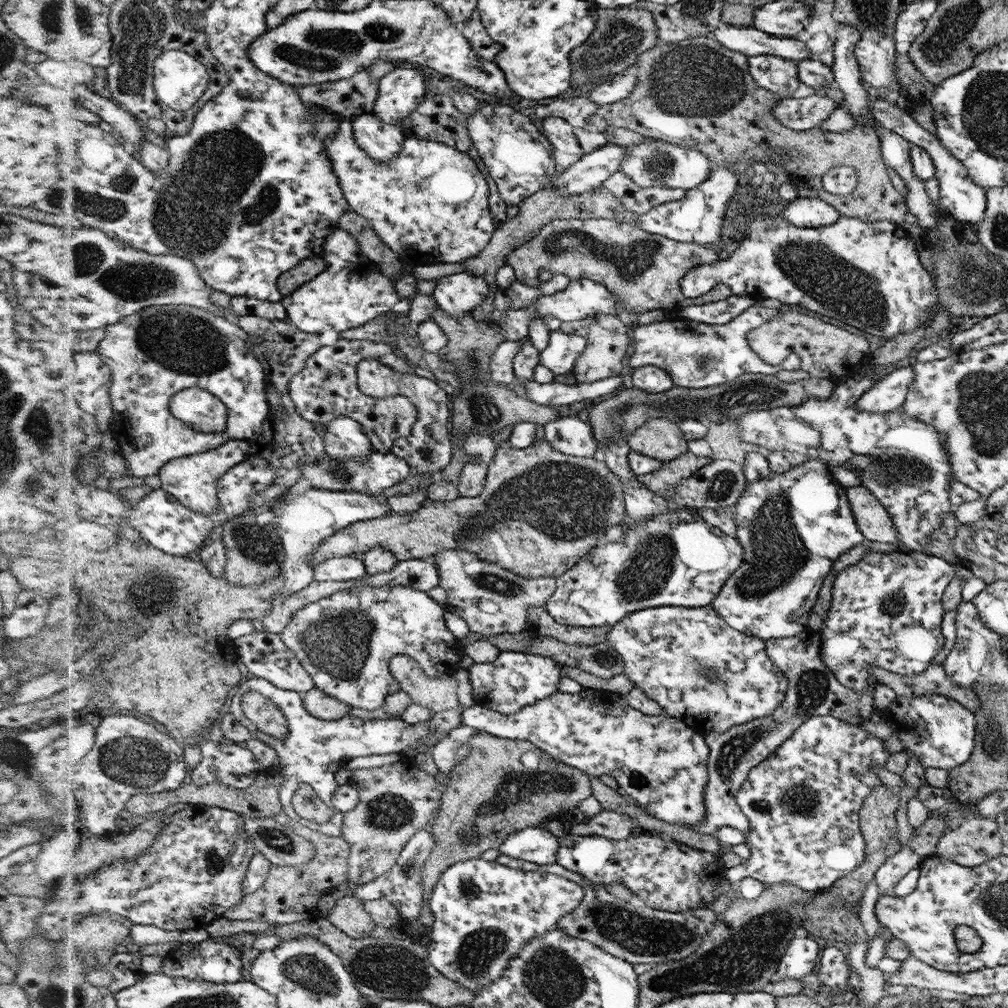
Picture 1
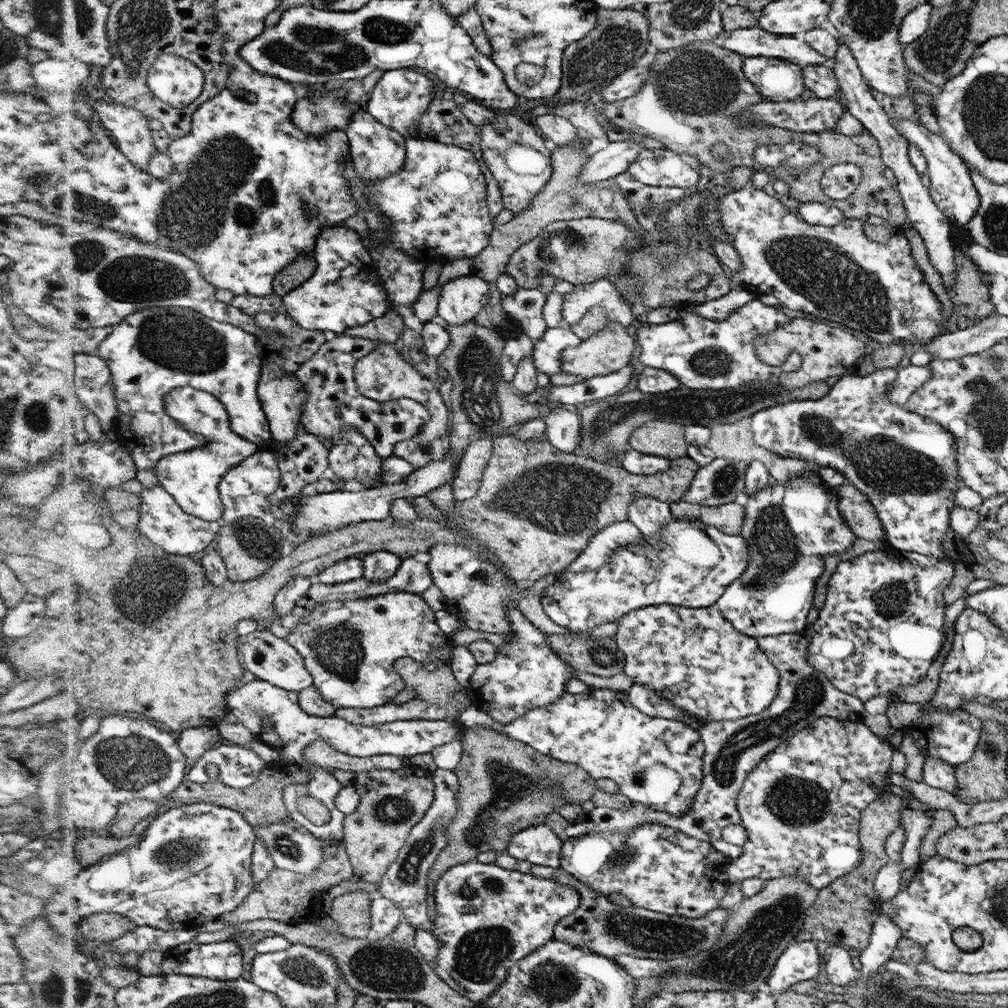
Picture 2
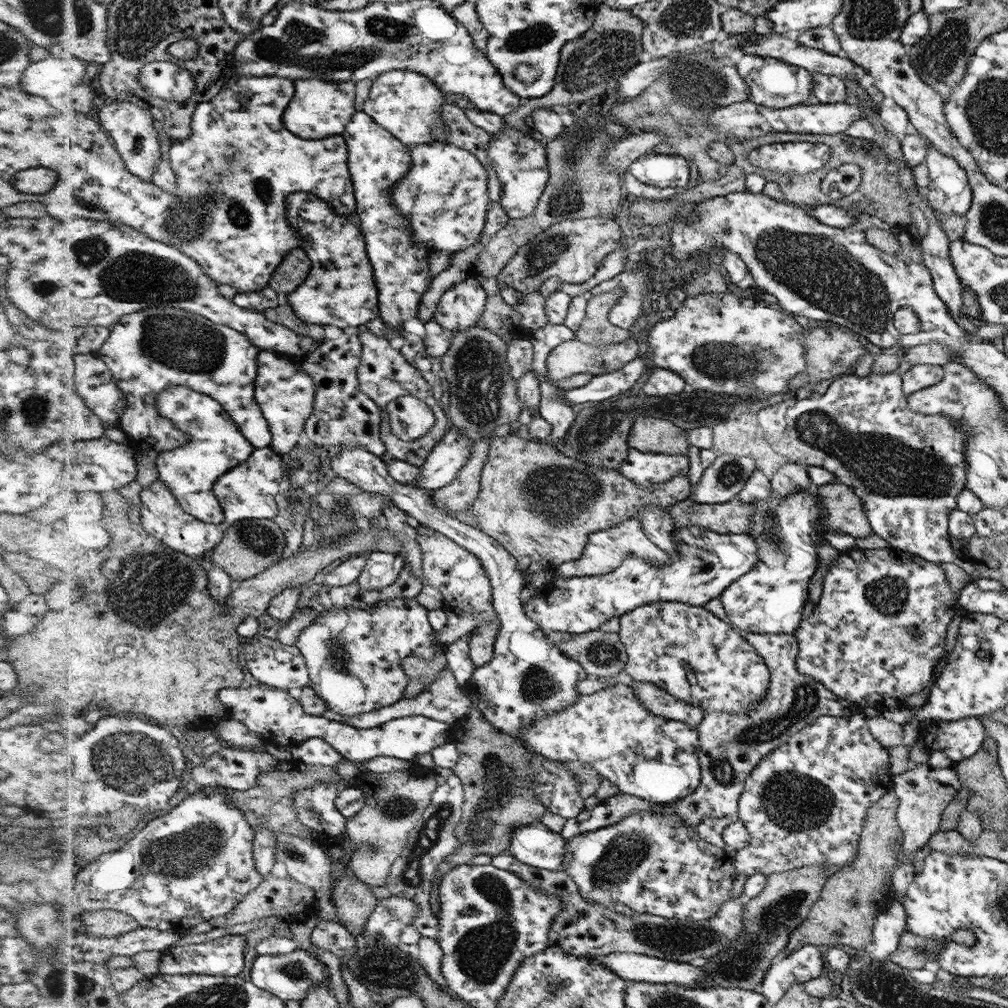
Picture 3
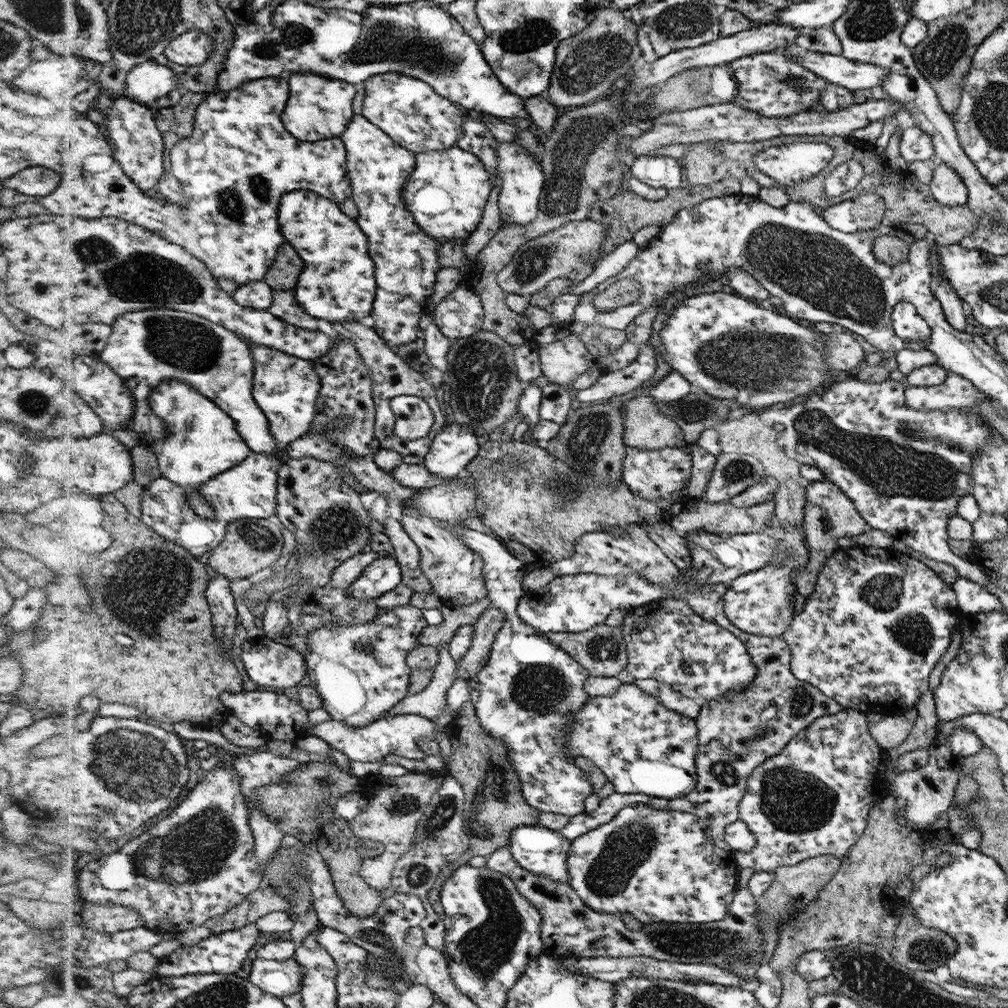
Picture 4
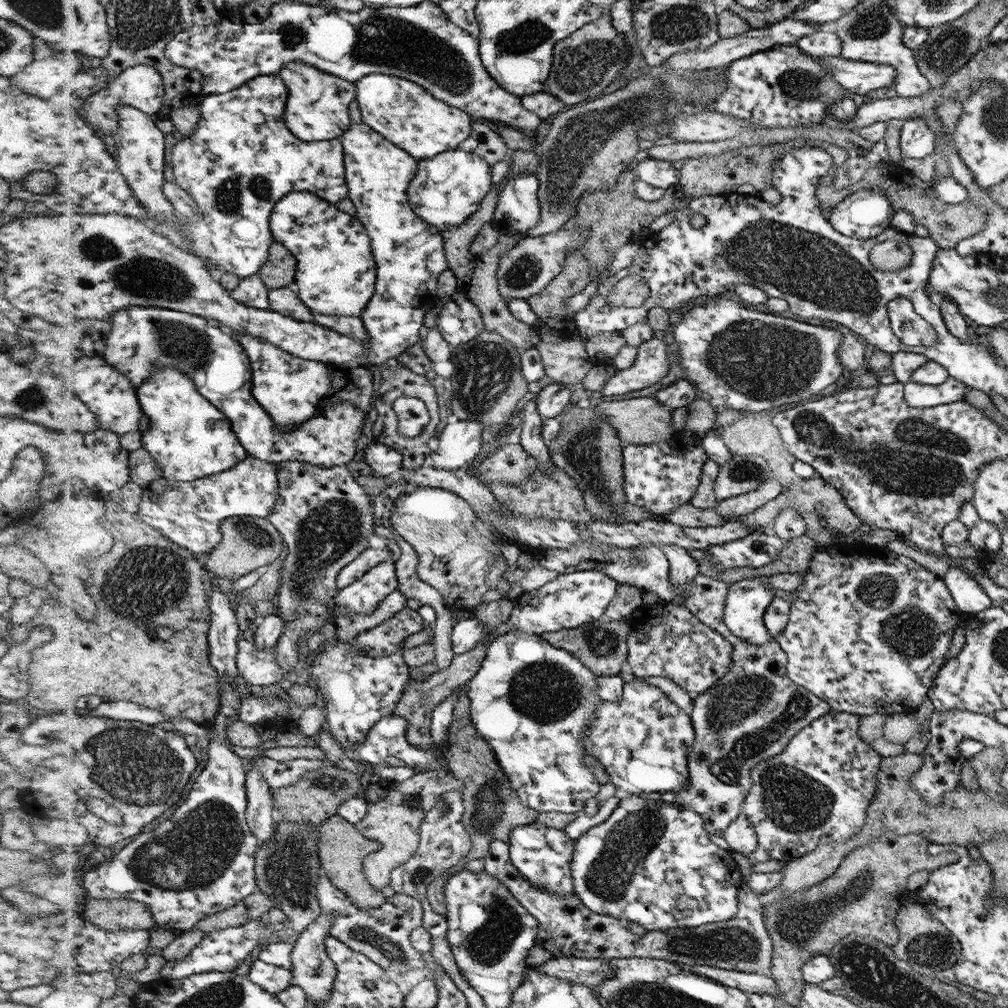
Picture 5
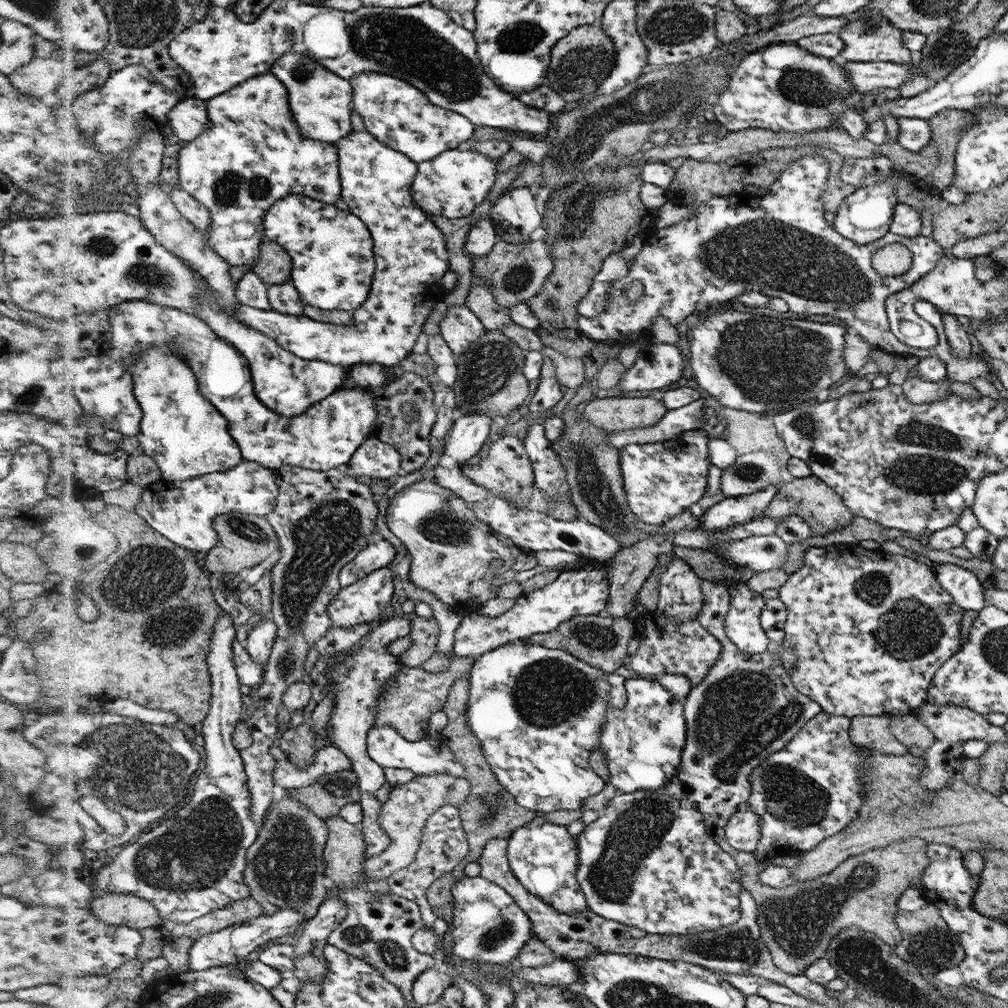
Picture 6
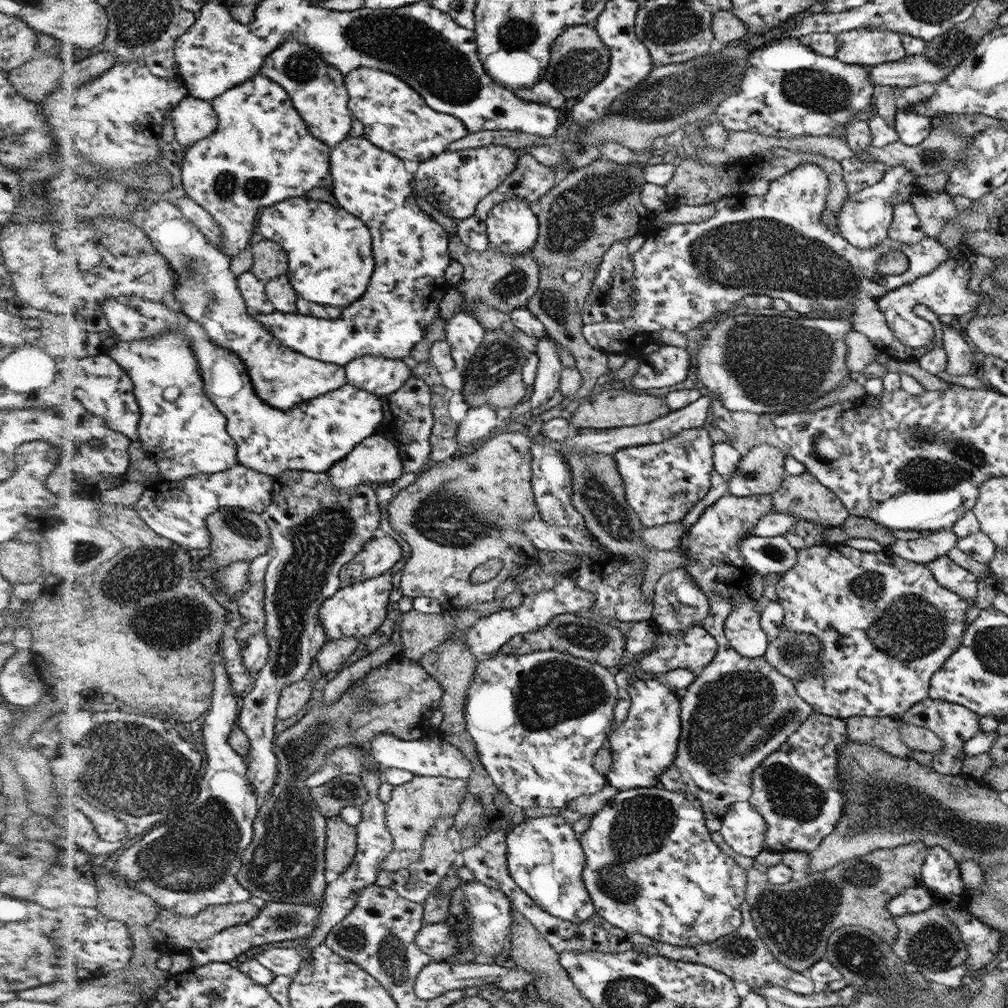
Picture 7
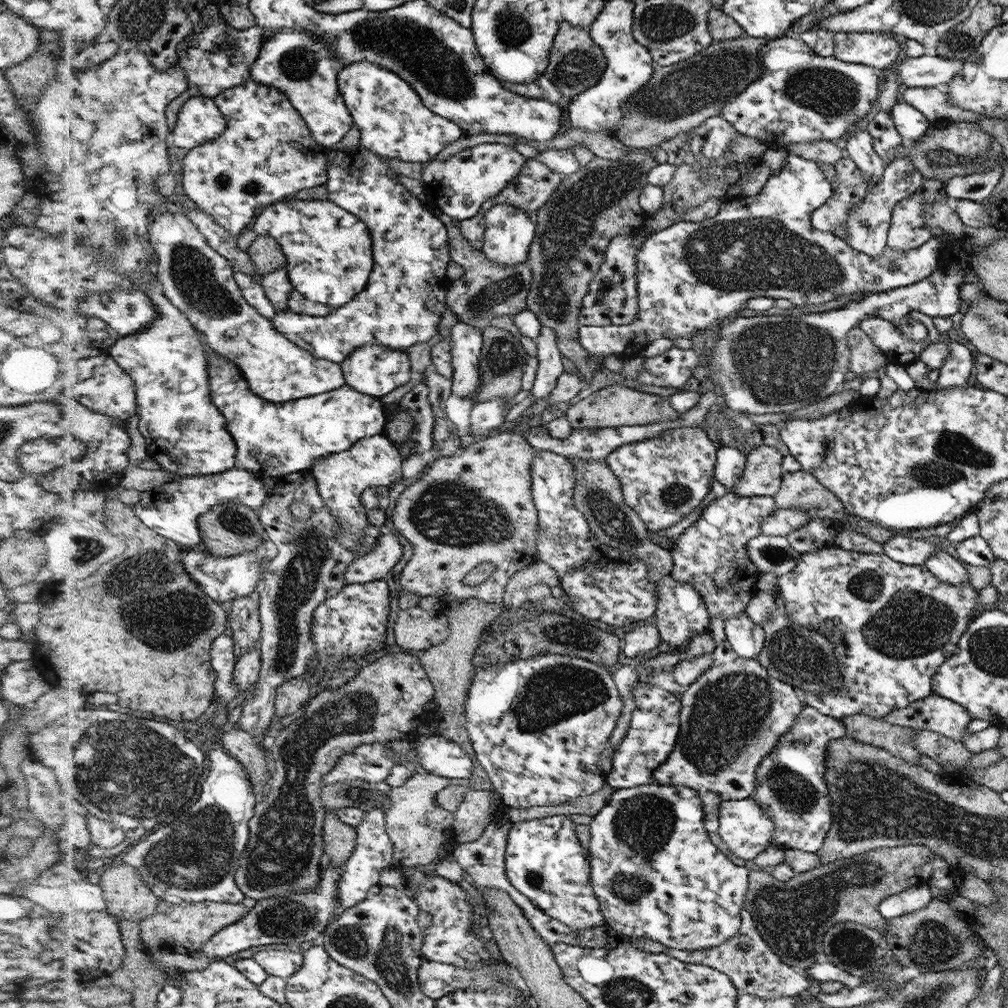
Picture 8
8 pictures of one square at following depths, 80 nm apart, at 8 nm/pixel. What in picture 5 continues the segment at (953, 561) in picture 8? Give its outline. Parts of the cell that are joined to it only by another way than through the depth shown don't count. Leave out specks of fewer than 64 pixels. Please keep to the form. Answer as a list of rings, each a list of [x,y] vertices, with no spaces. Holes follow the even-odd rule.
[[[950,566],[942,576],[959,610],[971,616],[992,608],[993,601],[970,573],[962,568]]]

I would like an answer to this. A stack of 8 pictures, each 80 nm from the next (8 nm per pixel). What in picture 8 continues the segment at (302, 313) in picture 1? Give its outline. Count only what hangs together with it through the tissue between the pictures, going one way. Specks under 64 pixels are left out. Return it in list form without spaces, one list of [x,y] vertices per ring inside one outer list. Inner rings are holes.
[[[328,200],[282,201],[262,210],[254,225],[259,235],[272,235],[283,244],[290,279],[295,289],[303,292],[310,300],[329,306],[333,310],[350,302],[356,294],[365,289],[370,272],[374,268],[372,235],[367,224],[354,213],[347,212]]]

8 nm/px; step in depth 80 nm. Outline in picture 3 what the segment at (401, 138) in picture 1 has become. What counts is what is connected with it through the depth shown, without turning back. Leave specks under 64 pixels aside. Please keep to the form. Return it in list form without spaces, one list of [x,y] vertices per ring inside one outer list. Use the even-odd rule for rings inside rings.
[[[358,111],[352,115],[351,122],[347,124],[347,131],[341,136],[347,140],[350,157],[348,164],[358,202],[356,214],[360,217],[359,226],[366,238],[368,258],[373,265],[373,274],[378,284],[378,299],[380,300],[380,316],[378,318],[382,317],[381,321],[385,322],[387,326],[400,328],[400,333],[404,333],[402,324],[417,317],[419,303],[422,302],[423,295],[426,294],[433,280],[430,272],[430,254],[427,249],[413,240],[409,220],[392,204],[391,200],[391,189],[411,171],[414,163],[411,160],[411,151],[399,138],[394,137],[392,133],[383,128],[383,125],[380,125],[364,111]]]

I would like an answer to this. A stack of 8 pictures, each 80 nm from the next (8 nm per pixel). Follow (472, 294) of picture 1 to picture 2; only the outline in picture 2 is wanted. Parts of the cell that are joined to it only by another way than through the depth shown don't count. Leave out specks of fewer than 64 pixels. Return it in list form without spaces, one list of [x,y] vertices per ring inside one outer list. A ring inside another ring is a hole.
[[[473,274],[454,278],[441,288],[437,315],[443,324],[466,324],[475,320],[489,297],[488,284]]]

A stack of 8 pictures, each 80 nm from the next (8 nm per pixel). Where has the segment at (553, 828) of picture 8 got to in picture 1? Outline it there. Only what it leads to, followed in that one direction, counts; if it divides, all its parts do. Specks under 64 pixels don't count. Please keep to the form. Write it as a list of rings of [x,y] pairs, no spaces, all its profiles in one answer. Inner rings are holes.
[[[528,827],[515,831],[499,846],[501,854],[536,864],[554,864],[558,859],[559,838],[552,831]]]

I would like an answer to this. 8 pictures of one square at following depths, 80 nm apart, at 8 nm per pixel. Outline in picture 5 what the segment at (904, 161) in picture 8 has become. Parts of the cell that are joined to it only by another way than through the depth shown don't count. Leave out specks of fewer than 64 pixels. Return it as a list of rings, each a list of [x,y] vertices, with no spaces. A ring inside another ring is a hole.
[[[879,188],[862,189],[830,210],[831,224],[847,237],[874,238],[891,226],[895,214]]]

